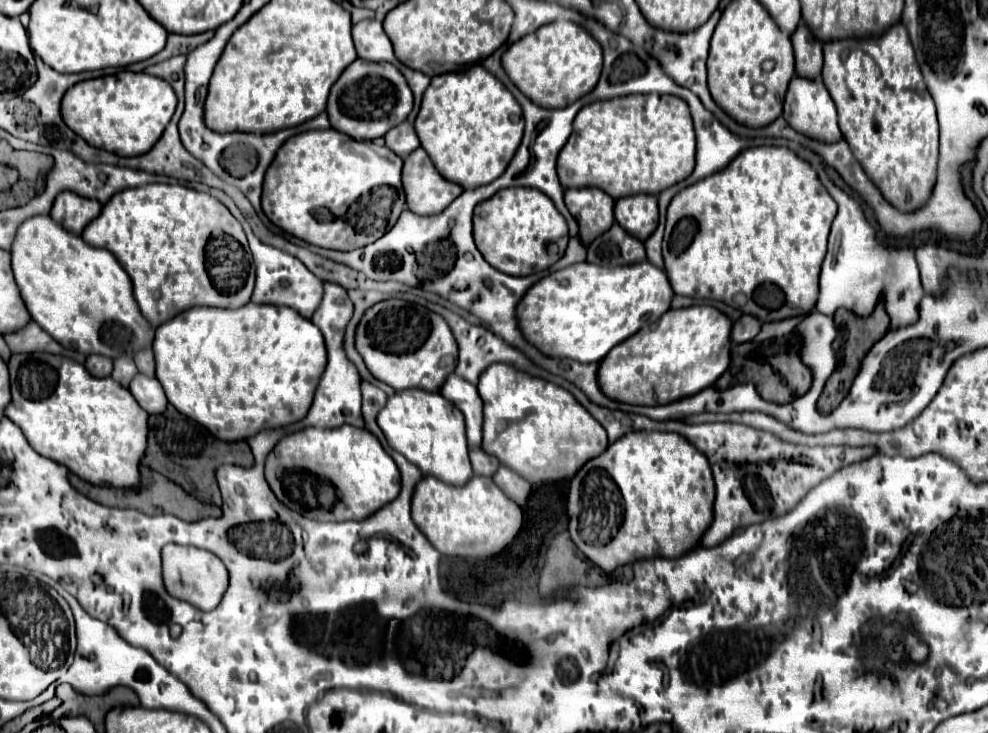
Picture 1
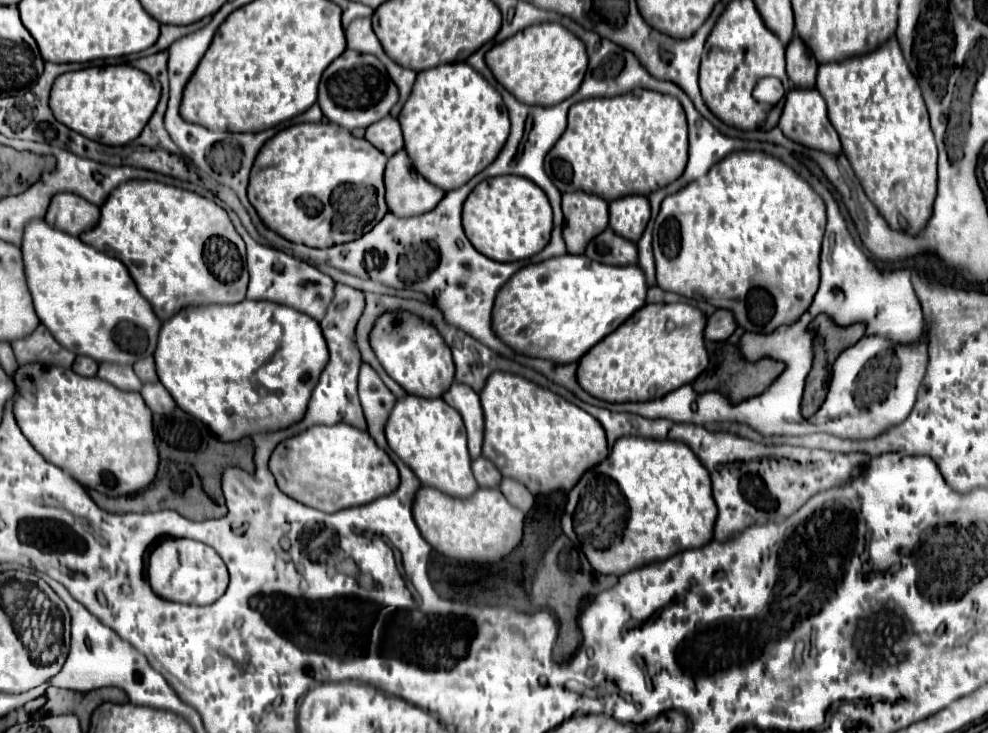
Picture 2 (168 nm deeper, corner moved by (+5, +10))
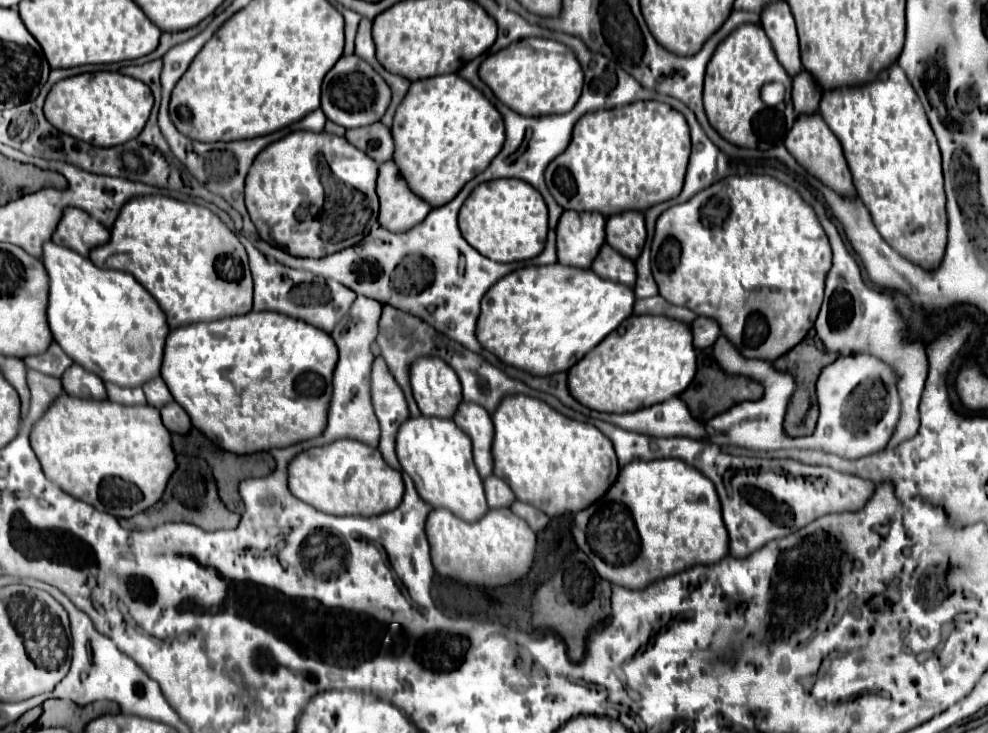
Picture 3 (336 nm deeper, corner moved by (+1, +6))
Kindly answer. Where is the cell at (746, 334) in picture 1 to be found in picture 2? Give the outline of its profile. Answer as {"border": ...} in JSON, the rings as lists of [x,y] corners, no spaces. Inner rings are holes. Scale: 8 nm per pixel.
{"border":[[[716,309],[714,315],[708,317],[704,337],[710,341],[726,341],[736,331],[736,319],[734,313],[728,309]]]}

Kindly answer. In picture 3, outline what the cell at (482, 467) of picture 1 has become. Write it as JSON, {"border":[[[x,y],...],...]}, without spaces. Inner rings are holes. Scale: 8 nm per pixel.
{"border":[[[488,477],[484,479],[484,489],[486,489],[486,499],[490,509],[500,509],[500,507],[510,507],[512,501],[516,501],[512,489],[500,479],[500,477]]]}

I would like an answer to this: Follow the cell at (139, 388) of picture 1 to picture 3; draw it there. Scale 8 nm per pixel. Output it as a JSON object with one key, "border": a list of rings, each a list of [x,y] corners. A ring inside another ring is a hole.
{"border":[[[176,401],[162,407],[160,413],[162,413],[162,421],[164,421],[168,431],[172,431],[172,433],[188,433],[192,429],[188,413]]]}

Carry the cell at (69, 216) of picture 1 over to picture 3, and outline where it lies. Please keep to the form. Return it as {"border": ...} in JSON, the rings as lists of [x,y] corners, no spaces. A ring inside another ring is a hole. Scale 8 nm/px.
{"border":[[[70,207],[64,211],[64,217],[58,223],[58,229],[52,237],[56,245],[66,245],[68,249],[88,257],[96,245],[104,245],[108,241],[110,231],[96,219],[92,219],[86,211]]]}

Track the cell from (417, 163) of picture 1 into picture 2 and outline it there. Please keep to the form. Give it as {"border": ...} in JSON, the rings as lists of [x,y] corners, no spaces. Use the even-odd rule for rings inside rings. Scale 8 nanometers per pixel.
{"border":[[[406,149],[390,157],[386,165],[386,203],[398,217],[422,215],[432,211],[446,195],[444,189],[426,181],[416,169]]]}

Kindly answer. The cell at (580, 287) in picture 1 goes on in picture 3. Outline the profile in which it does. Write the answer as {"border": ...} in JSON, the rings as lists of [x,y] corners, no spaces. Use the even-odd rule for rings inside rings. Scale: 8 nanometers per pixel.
{"border":[[[560,263],[542,267],[530,265],[508,273],[508,277],[502,277],[500,281],[496,281],[496,285],[492,285],[492,289],[488,289],[480,305],[480,317],[476,321],[476,339],[480,341],[480,345],[484,345],[486,351],[494,353],[506,365],[542,377],[554,375],[568,371],[610,331],[614,331],[632,313],[634,301],[636,297],[630,287],[600,279],[590,269],[566,267]]]}

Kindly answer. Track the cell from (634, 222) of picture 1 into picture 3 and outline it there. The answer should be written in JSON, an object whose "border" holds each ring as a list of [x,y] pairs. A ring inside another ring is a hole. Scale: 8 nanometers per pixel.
{"border":[[[624,211],[612,215],[606,221],[606,243],[612,245],[612,249],[628,257],[630,261],[638,259],[644,241],[646,241],[646,227],[644,227],[644,215],[640,211]]]}

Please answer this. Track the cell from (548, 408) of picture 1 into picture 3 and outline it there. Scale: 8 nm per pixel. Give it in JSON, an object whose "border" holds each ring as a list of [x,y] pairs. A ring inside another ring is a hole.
{"border":[[[506,397],[492,415],[492,421],[496,429],[492,445],[494,475],[502,477],[510,485],[518,501],[536,505],[536,509],[544,511],[550,517],[588,509],[588,505],[592,505],[596,497],[602,497],[604,489],[608,489],[608,485],[616,481],[616,473],[620,473],[616,453],[608,437],[604,437],[594,425],[578,423],[560,415],[544,401],[532,397]]]}

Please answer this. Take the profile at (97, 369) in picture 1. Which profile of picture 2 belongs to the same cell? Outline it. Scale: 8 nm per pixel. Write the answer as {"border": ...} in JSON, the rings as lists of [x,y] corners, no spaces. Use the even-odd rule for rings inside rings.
{"border":[[[78,355],[76,361],[74,361],[74,365],[72,365],[72,369],[74,369],[78,375],[82,375],[82,377],[94,377],[96,371],[98,371],[98,363],[96,363],[92,357],[82,357],[82,355]]]}

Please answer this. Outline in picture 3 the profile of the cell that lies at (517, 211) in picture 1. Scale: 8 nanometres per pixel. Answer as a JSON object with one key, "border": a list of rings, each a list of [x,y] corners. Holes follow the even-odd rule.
{"border":[[[492,179],[480,183],[458,213],[464,239],[484,257],[498,263],[526,261],[544,249],[548,233],[548,209],[542,195],[520,179]]]}

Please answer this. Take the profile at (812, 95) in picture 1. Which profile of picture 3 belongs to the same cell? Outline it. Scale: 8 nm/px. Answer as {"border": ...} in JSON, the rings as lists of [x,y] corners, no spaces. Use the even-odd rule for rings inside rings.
{"border":[[[814,113],[814,115],[800,115],[794,123],[794,127],[790,129],[790,133],[786,135],[784,147],[790,151],[790,155],[818,181],[822,181],[822,185],[828,185],[832,191],[838,191],[840,197],[848,197],[848,199],[856,199],[856,189],[852,185],[852,175],[848,171],[844,153],[842,153],[842,145],[836,139],[836,135],[828,129],[828,125],[824,123],[824,119]]]}

